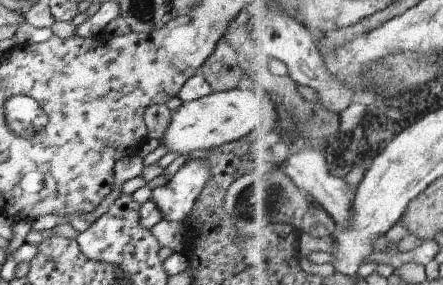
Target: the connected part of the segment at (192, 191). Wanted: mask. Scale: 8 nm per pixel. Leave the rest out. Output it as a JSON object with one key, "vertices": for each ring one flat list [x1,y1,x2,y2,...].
{"vertices":[[206,159,187,160,165,184,152,189,150,201,154,202,163,220,178,223,186,220,208,179,209,167]]}

